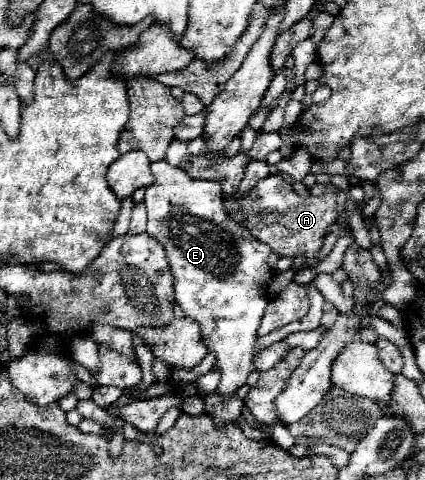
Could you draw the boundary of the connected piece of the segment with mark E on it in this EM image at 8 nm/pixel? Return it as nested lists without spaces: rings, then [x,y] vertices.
[[[166,160],[154,162],[150,170],[154,184],[146,188],[144,196],[148,210],[146,232],[164,246],[174,276],[176,304],[200,324],[204,344],[216,354],[216,368],[222,372],[218,392],[230,396],[246,384],[246,376],[254,370],[252,348],[278,256],[224,214],[220,182],[190,178]]]

